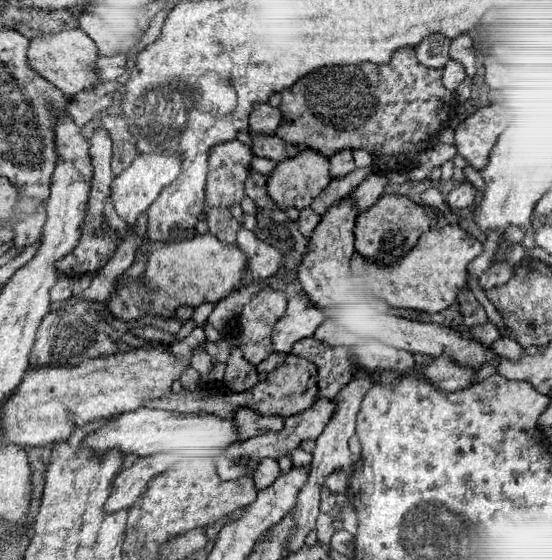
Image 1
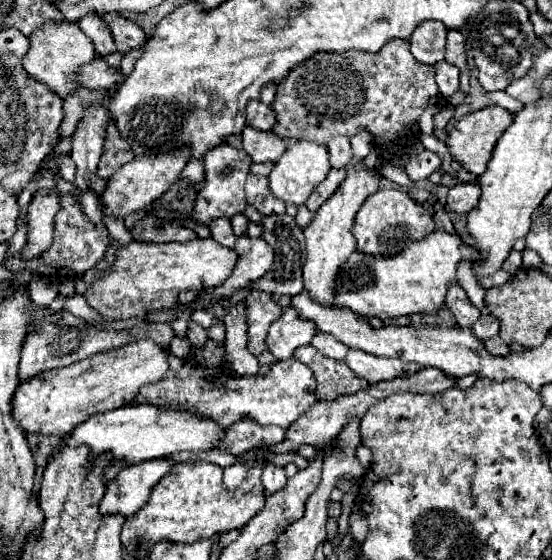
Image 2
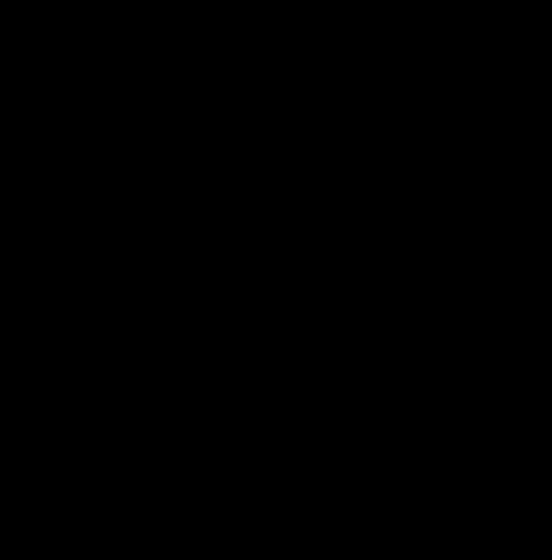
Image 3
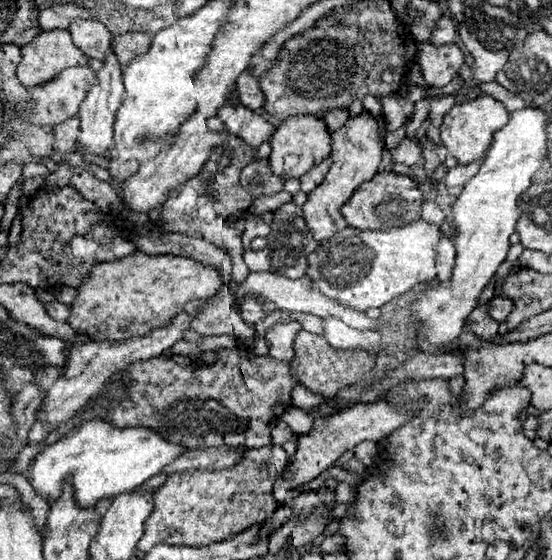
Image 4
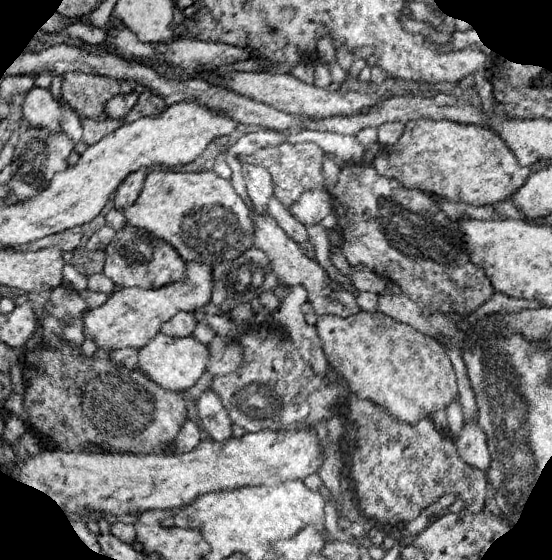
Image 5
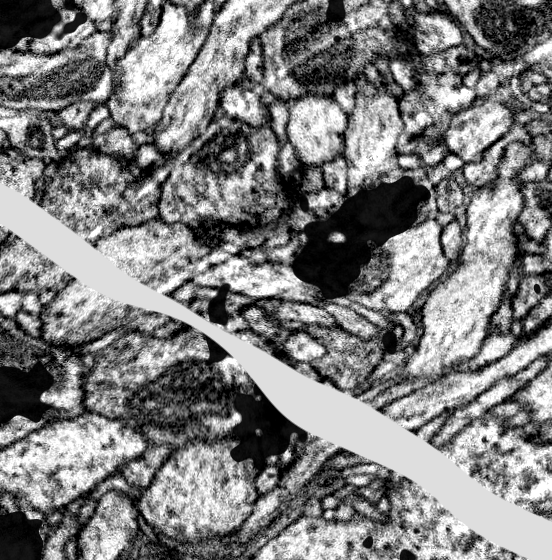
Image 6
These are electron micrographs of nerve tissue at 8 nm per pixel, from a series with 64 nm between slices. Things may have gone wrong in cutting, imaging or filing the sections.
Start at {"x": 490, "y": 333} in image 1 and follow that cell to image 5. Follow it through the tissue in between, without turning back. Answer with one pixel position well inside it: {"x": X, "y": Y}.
{"x": 119, "y": 105}

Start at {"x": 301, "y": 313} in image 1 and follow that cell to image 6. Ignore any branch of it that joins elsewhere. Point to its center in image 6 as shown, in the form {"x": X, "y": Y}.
{"x": 302, "y": 348}

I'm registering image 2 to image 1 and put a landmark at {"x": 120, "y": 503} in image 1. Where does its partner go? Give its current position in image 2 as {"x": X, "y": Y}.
{"x": 120, "y": 499}

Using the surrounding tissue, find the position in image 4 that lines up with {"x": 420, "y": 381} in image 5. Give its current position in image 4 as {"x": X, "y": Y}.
{"x": 96, "y": 303}

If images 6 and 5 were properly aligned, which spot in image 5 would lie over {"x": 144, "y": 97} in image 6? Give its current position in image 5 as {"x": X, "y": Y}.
{"x": 290, "y": 511}

